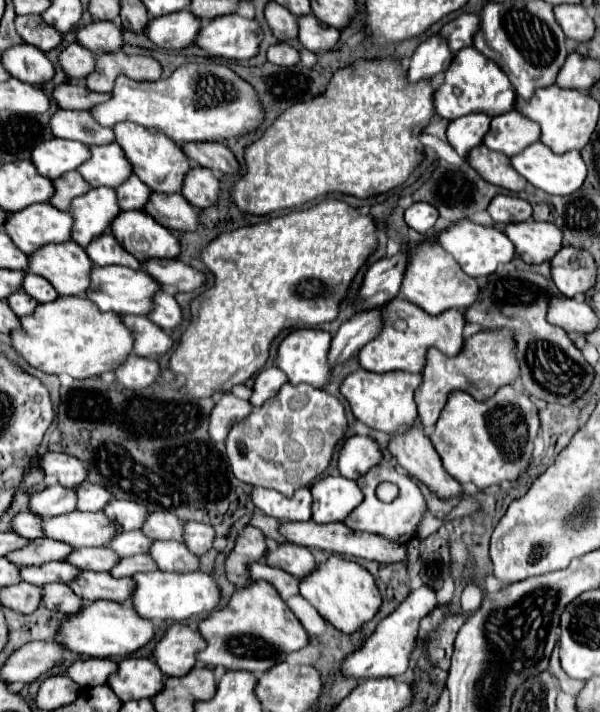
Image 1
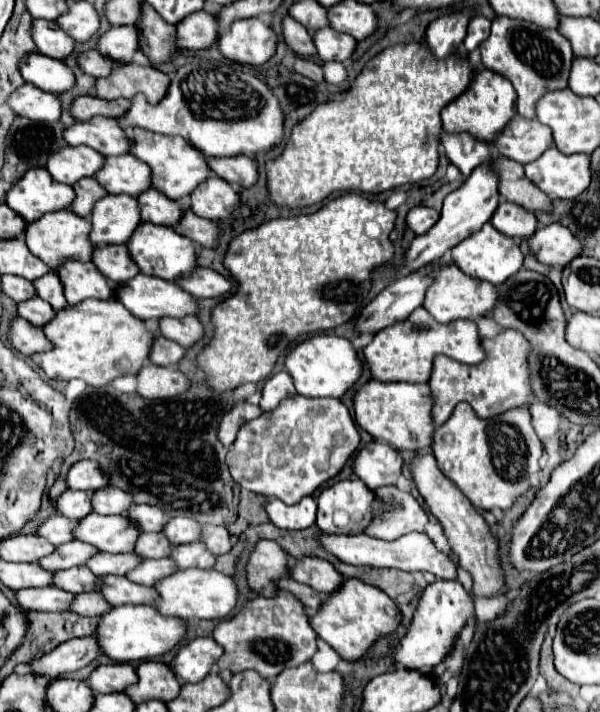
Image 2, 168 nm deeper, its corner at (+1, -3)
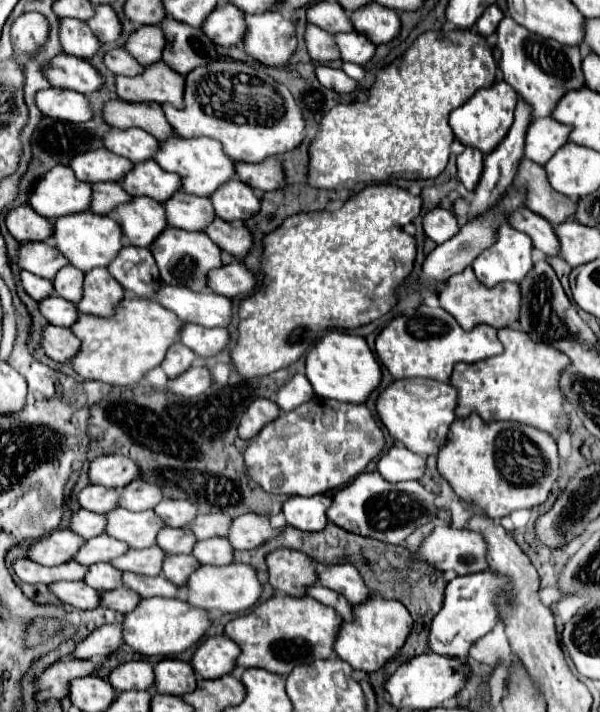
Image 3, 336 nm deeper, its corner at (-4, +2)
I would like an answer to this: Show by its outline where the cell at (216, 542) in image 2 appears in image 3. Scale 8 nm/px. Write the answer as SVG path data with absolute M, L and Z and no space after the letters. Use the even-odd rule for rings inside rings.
M248 513L232 521L226 539L234 549L254 549L268 541L268 537L276 537L276 533L280 533L280 529L274 529L268 517Z

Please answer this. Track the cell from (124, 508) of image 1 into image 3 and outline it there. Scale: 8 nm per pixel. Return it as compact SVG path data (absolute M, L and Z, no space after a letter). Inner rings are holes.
M164 499L154 507L154 513L164 521L168 527L186 527L192 517L198 515L196 505L190 501L176 501L176 499Z

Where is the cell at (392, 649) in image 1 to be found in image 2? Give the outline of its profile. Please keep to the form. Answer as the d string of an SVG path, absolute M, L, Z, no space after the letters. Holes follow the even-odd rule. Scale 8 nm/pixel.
M437 580L429 584L423 590L423 596L419 600L417 612L411 620L407 634L401 638L399 646L393 650L395 666L431 672L453 650L455 640L459 638L459 632L467 626L471 618L475 618L473 596L461 586L461 582Z

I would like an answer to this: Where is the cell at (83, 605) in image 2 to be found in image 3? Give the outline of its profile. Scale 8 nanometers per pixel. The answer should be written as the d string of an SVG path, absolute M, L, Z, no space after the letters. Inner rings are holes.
M118 587L114 591L102 591L100 599L102 599L104 607L118 611L118 613L132 611L140 601L140 597L136 593L132 593L130 589L124 589L124 587Z

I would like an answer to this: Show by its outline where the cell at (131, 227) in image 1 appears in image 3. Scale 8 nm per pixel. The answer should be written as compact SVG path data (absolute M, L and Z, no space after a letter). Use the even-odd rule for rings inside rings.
M168 227L164 229L164 233L160 233L160 237L156 237L156 241L152 241L152 247L148 249L156 259L156 265L160 269L160 279L164 283L184 285L190 287L192 291L208 291L206 287L208 271L222 265L220 249L202 231L180 231L176 227Z

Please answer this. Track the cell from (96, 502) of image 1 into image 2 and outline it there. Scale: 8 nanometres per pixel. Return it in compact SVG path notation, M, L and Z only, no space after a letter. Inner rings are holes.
M105 486L93 494L93 508L99 514L125 514L133 506L131 494L115 486Z

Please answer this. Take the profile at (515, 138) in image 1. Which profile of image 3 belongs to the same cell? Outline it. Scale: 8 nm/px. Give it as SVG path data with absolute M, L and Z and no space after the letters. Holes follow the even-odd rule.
M552 117L532 119L526 131L524 157L544 165L566 141L568 141L568 125L554 121Z

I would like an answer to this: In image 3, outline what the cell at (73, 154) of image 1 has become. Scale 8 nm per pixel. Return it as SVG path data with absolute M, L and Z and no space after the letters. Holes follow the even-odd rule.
M94 149L76 155L70 161L70 169L74 171L78 181L98 183L98 181L120 181L132 163L120 155L114 155L108 149Z

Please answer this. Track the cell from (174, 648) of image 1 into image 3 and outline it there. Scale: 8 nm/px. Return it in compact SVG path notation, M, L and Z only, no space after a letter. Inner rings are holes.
M214 635L202 641L190 661L194 673L202 679L218 679L234 669L234 661L240 655L238 645L226 635Z

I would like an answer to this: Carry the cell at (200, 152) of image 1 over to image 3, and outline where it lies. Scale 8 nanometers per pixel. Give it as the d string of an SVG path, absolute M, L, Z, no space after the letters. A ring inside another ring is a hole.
M268 157L260 163L236 163L236 177L258 193L276 191L284 187L284 171L278 157Z

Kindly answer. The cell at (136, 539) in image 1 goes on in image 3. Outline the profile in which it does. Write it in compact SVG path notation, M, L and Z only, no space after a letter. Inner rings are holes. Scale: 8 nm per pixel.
M164 527L164 529L160 529L160 533L156 537L156 545L164 553L172 553L172 555L190 553L194 543L196 543L196 537L192 537L192 533L188 533L186 527L182 527L182 529Z

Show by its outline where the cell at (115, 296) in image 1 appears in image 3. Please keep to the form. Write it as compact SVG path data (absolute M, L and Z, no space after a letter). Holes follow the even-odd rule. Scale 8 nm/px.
M162 283L158 289L158 301L184 323L198 323L204 327L226 327L232 315L232 303L228 297L212 291L196 293L182 285Z

